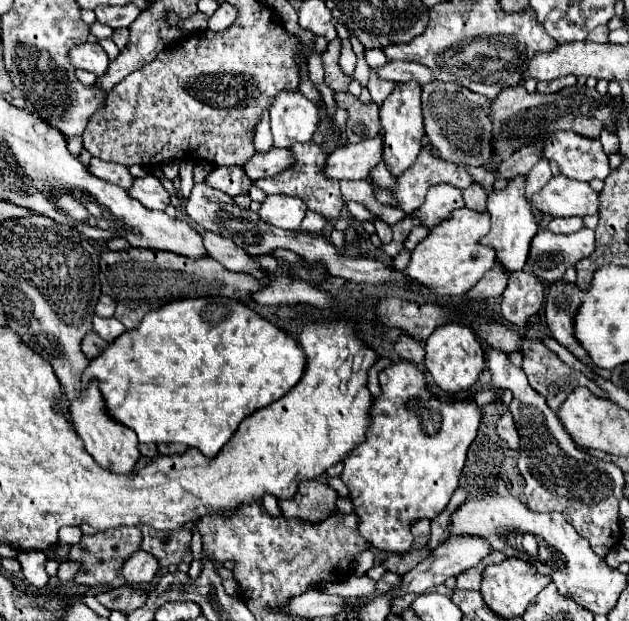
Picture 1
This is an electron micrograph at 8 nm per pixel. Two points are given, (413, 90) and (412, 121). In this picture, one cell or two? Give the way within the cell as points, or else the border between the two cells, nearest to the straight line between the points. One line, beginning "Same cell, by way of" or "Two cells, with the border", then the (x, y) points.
Same cell, by way of (410, 106)

